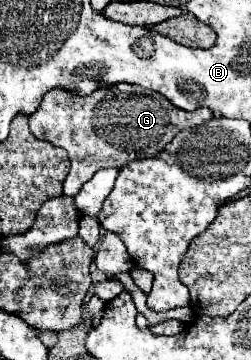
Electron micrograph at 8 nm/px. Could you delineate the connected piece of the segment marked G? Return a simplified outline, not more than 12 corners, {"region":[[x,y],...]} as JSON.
{"region":[[51,89],[29,117],[69,153],[63,195],[95,171],[157,157],[203,125],[161,93]]}

